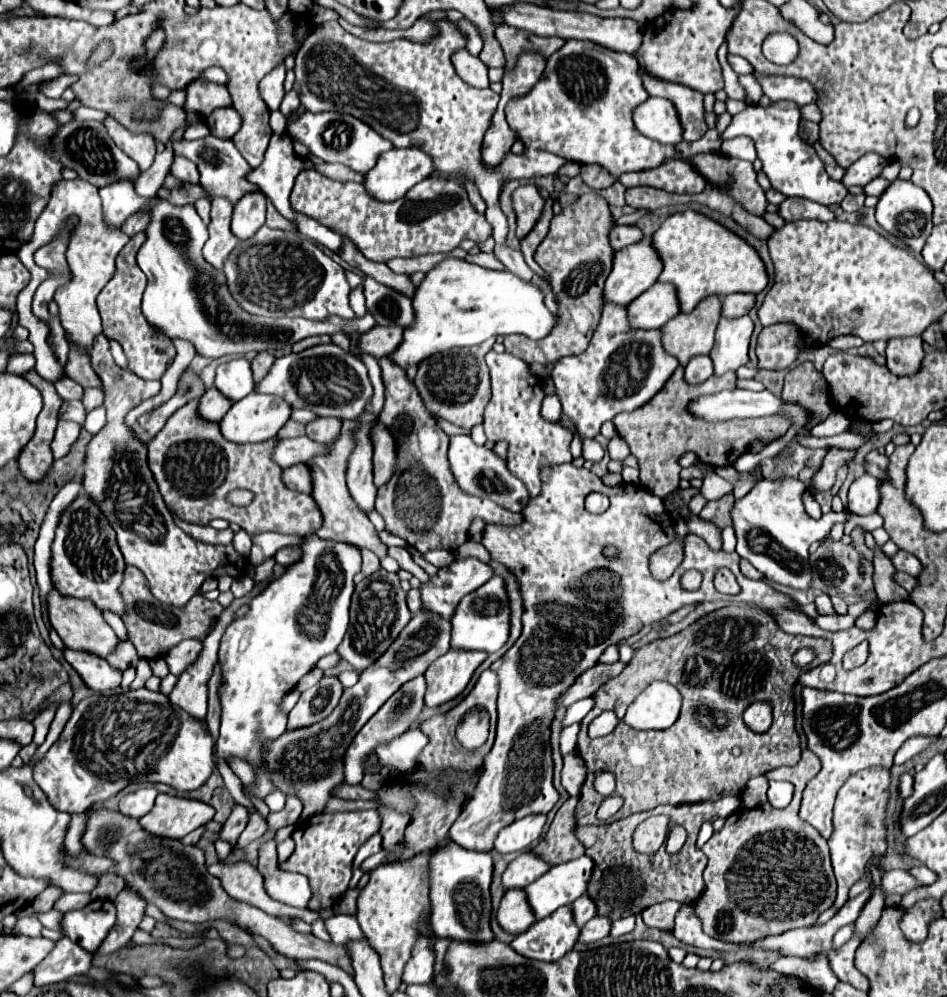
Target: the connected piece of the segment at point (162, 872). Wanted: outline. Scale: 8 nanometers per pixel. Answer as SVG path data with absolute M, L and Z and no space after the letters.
M97 811L89 817L87 829L83 833L81 843L97 853L97 855L107 855L115 861L115 867L111 871L119 873L125 877L127 885L135 891L139 891L147 903L157 905L165 915L181 921L191 921L191 923L203 923L209 919L233 919L237 925L253 931L253 935L263 935L279 953L293 957L293 959L323 959L329 961L353 975L351 959L345 951L345 945L335 945L331 941L321 941L315 935L303 935L291 929L291 925L279 917L271 917L263 913L261 909L235 901L231 899L223 887L221 881L213 875L207 873L205 867L205 857L203 851L197 849L195 845L185 847L181 841L175 839L161 839L161 837L151 837L147 835L137 819L125 817L121 813L113 811Z

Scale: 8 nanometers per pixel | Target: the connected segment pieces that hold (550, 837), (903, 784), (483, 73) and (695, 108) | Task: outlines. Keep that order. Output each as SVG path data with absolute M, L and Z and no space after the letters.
M569 797L559 807L547 835L533 849L529 849L531 853L539 855L551 867L585 855L583 843L573 833L573 827L576 826L575 810L577 803L578 797Z
M903 773L899 781L899 798L906 799L913 793L914 778L911 773Z
M467 49L457 51L457 55L453 57L457 73L461 75L461 79L473 87L489 87L489 75L487 75L487 67L483 65L483 61L479 57L473 57Z
M643 75L643 83L645 83L645 89L649 91L649 95L667 97L677 107L677 113L679 113L679 119L683 125L683 141L695 141L707 131L701 93L697 93L689 87L677 85L677 83L649 79L647 75Z

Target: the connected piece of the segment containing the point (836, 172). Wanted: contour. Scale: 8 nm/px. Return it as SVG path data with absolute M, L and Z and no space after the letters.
M816 141L813 144L813 147L815 148L815 151L821 159L823 159L823 165L825 165L825 171L827 172L827 175L831 177L831 179L835 179L835 181L839 181L843 175L845 175L845 169L843 167L839 167L837 165L837 161L823 149L823 147L820 145L819 141Z

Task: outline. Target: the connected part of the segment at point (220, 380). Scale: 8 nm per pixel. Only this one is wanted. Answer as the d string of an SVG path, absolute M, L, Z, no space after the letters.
M235 359L229 363L221 363L217 367L215 387L231 401L239 401L239 399L247 397L255 387L249 361Z

